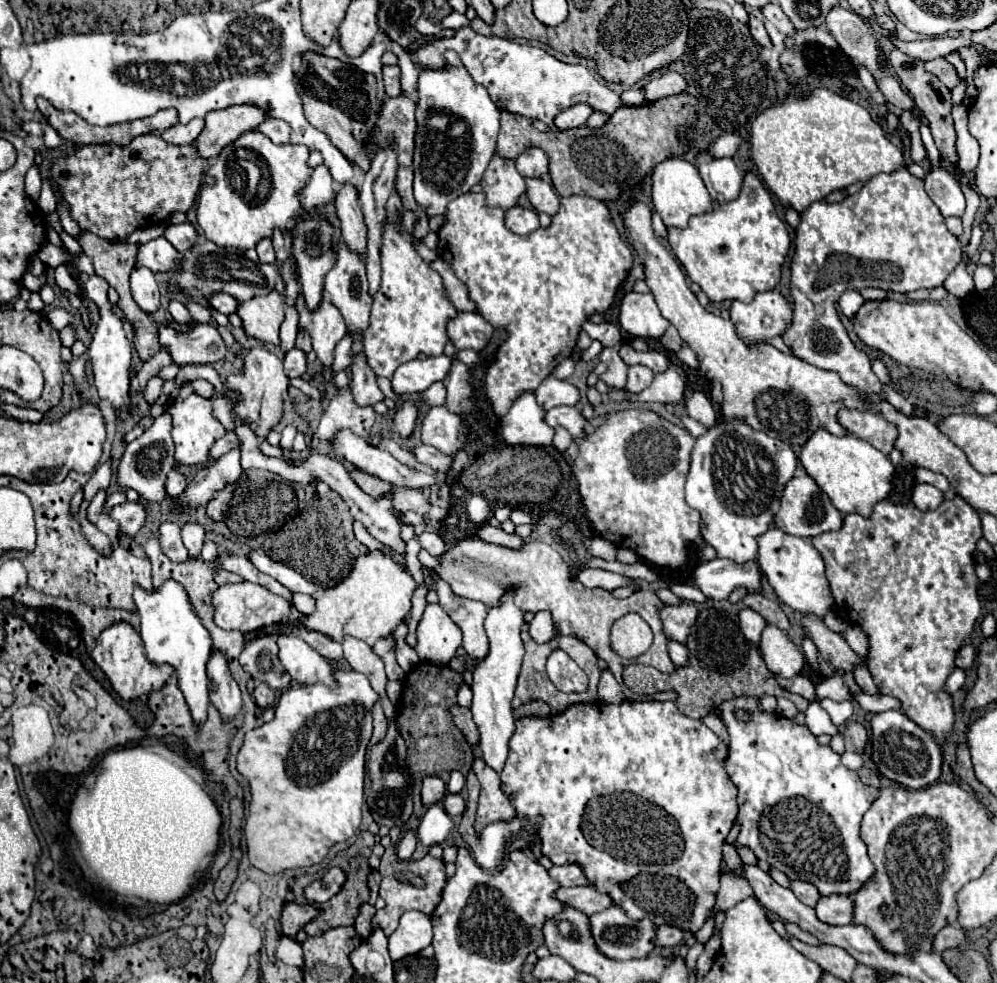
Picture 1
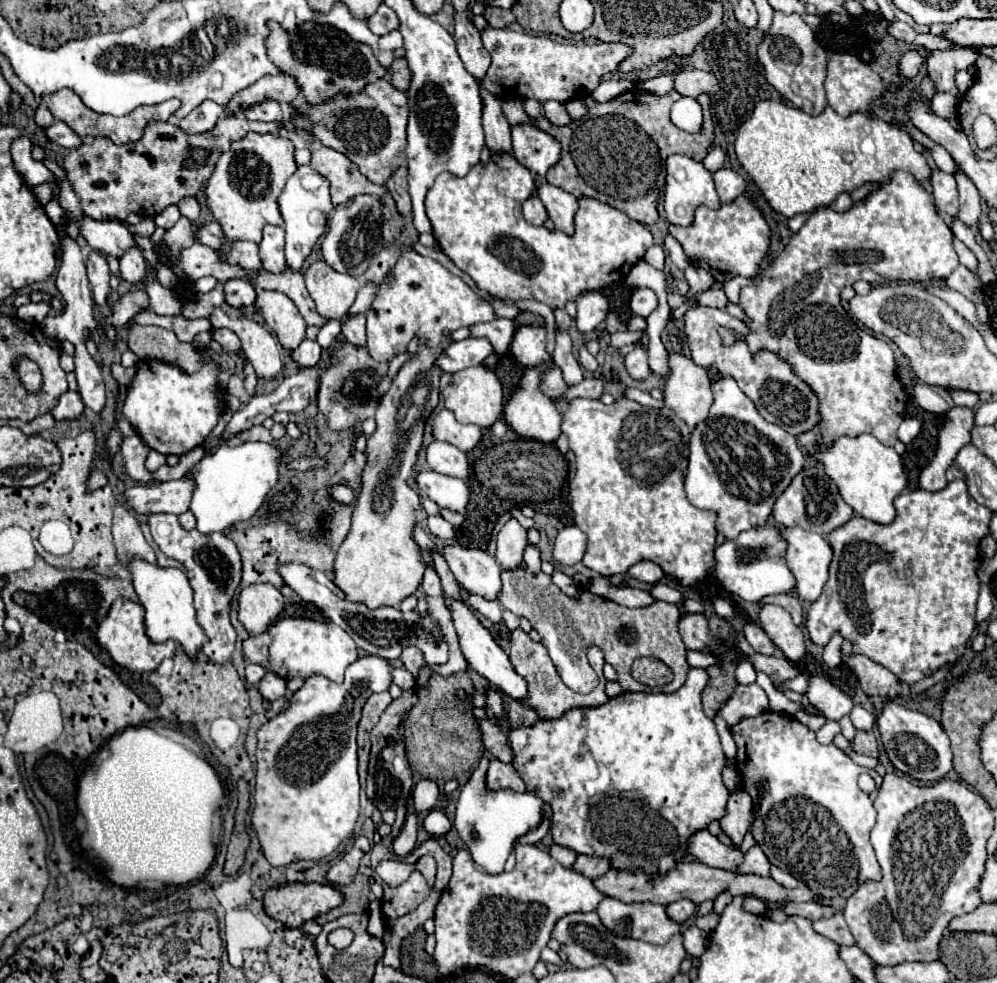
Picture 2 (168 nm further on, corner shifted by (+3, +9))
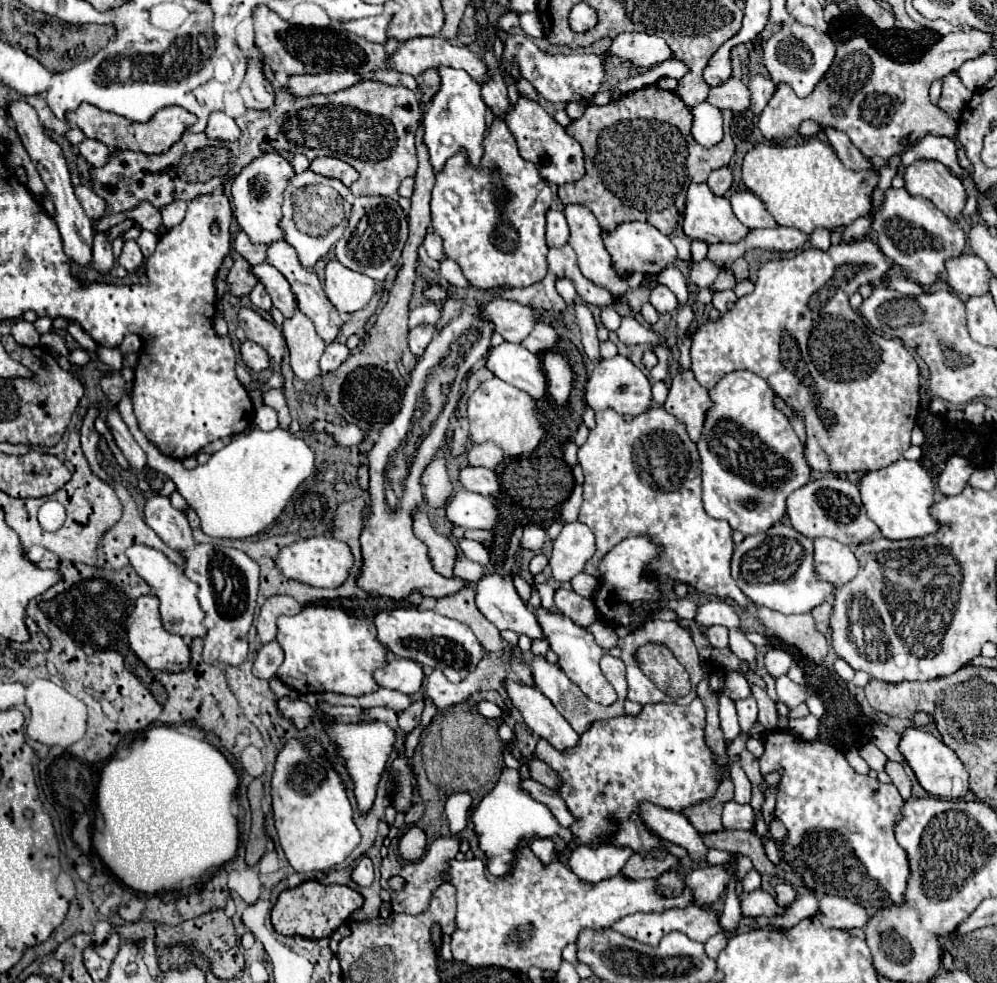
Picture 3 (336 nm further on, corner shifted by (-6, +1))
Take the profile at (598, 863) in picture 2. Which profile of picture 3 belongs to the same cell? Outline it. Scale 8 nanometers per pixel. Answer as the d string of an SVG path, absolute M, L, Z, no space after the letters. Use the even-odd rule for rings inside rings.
M633 855L621 869L621 875L625 879L633 879L633 881L639 881L639 879L655 879L659 877L663 871L669 871L677 867L677 857L675 855L667 855L663 861L659 859L643 859L641 855Z

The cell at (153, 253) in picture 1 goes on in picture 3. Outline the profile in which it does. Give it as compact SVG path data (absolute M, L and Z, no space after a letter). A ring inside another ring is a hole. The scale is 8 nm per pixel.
M269 263L251 265L251 273L265 287L267 295L273 301L273 307L277 307L285 317L291 317L297 309L297 303L295 303L295 297L289 289L289 283L285 281L285 277L277 269L273 269Z

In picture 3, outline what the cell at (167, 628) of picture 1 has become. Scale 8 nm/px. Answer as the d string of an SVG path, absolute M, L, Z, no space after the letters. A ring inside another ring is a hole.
M133 545L127 549L127 557L137 575L145 579L145 583L153 589L153 593L161 601L161 621L165 631L179 637L205 637L207 635L207 629L203 625L205 613L201 611L197 601L197 585L189 581L183 575L183 571L177 569L161 551L155 551L145 545Z

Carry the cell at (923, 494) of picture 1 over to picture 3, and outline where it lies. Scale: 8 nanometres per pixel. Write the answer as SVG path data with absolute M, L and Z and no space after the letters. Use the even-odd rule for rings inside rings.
M953 455L945 463L945 469L941 471L939 481L937 481L937 489L943 495L957 495L965 489L971 473L975 470L975 467L970 465L969 462L967 458L961 455Z

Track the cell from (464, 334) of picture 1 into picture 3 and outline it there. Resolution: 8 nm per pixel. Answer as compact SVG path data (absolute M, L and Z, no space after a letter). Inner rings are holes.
M537 323L533 327L533 331L527 335L527 339L521 341L521 345L537 355L537 353L543 353L545 349L553 349L557 339L559 337L557 337L555 329L549 323Z

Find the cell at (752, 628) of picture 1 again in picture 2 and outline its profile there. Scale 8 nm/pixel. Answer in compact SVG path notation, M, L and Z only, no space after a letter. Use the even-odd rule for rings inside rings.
M746 623L744 635L746 635L748 643L752 645L752 649L754 649L756 653L768 653L768 655L772 655L772 653L776 651L774 643L772 643L772 641L768 639L768 635L760 629L760 625L756 625L756 623Z

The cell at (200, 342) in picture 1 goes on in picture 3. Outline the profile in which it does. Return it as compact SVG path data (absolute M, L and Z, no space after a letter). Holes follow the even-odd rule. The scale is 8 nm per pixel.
M243 341L241 343L241 359L253 371L263 371L263 369L269 367L269 357L267 357L265 349L259 347L253 341Z

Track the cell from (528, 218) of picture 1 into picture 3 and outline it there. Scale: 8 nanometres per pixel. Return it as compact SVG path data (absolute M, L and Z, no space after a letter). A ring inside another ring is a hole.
M547 211L547 245L549 247L561 247L569 239L569 227L565 221L565 215L561 211Z

